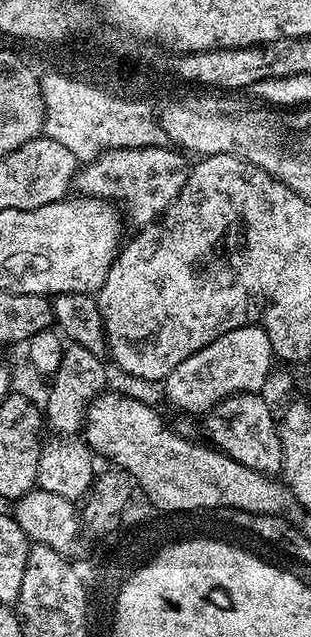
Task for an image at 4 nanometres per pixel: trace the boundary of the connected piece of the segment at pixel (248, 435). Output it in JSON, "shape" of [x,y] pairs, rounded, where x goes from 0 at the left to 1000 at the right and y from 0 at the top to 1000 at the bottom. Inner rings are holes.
{"shape":[[[762,617],[704,631],[669,648],[656,650],[659,673],[672,678],[669,691],[743,721],[781,727],[781,733],[807,733],[855,746],[891,746],[907,741],[910,708],[904,689],[887,672],[852,667],[852,655],[839,648],[772,648],[797,636],[833,628],[820,617]]]}

